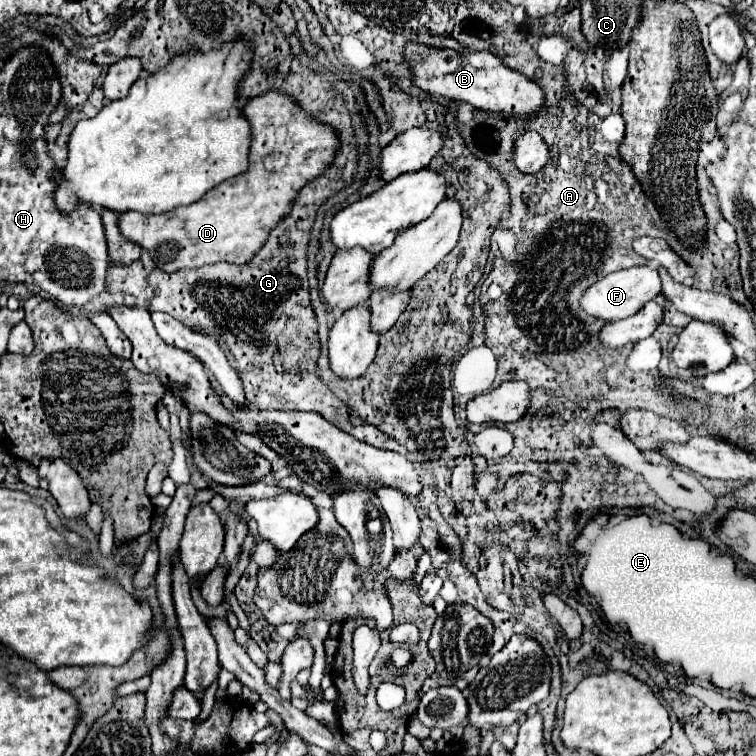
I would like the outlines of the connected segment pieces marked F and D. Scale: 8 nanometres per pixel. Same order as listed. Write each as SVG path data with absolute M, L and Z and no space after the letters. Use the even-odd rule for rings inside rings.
M635 266L627 270L617 270L613 274L607 274L593 286L589 286L583 296L579 298L579 306L593 318L599 320L623 320L635 314L645 302L653 300L661 290L661 280L659 274L653 266Z
M271 92L251 98L243 114L251 124L249 168L237 178L223 180L211 188L201 200L191 206L179 206L167 214L119 214L119 232L151 254L155 266L165 272L183 268L197 268L215 262L249 262L259 246L267 240L269 230L289 212L291 198L313 178L325 172L333 154L339 148L335 130L321 122L307 120L287 94ZM283 154L285 166L281 170L265 168L265 158Z

